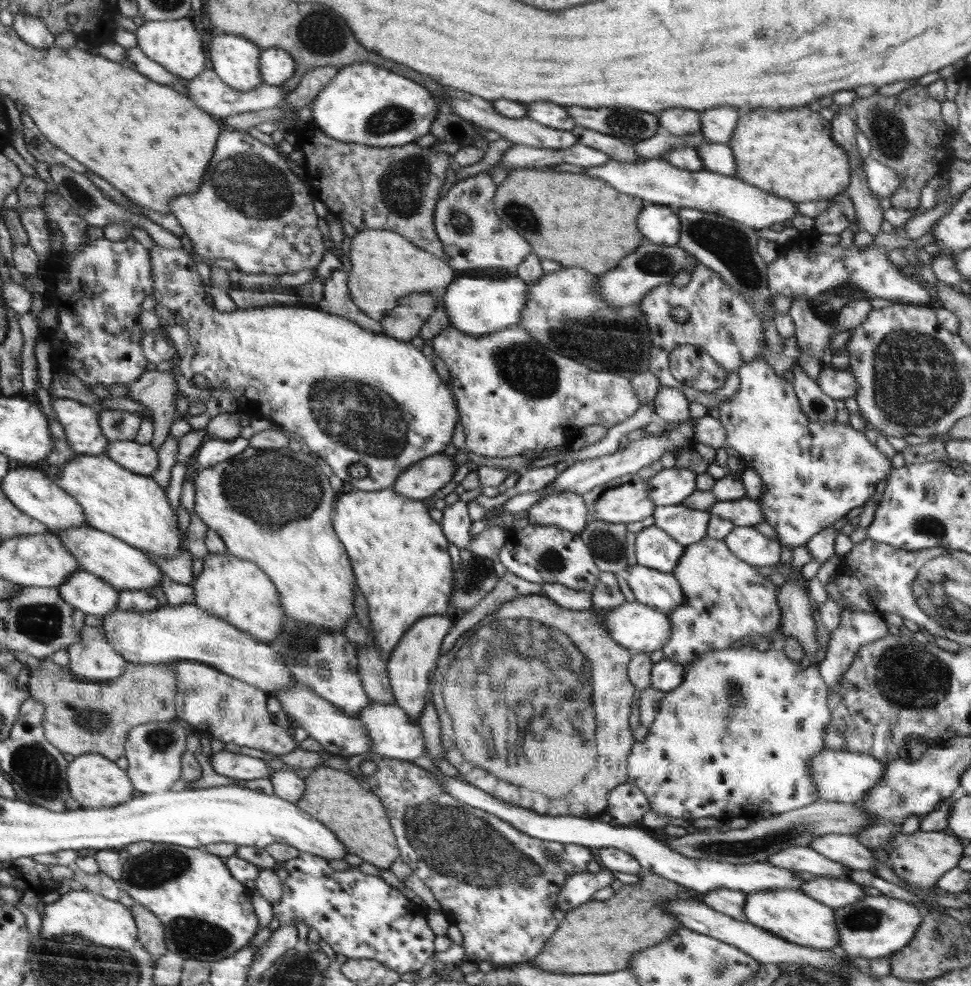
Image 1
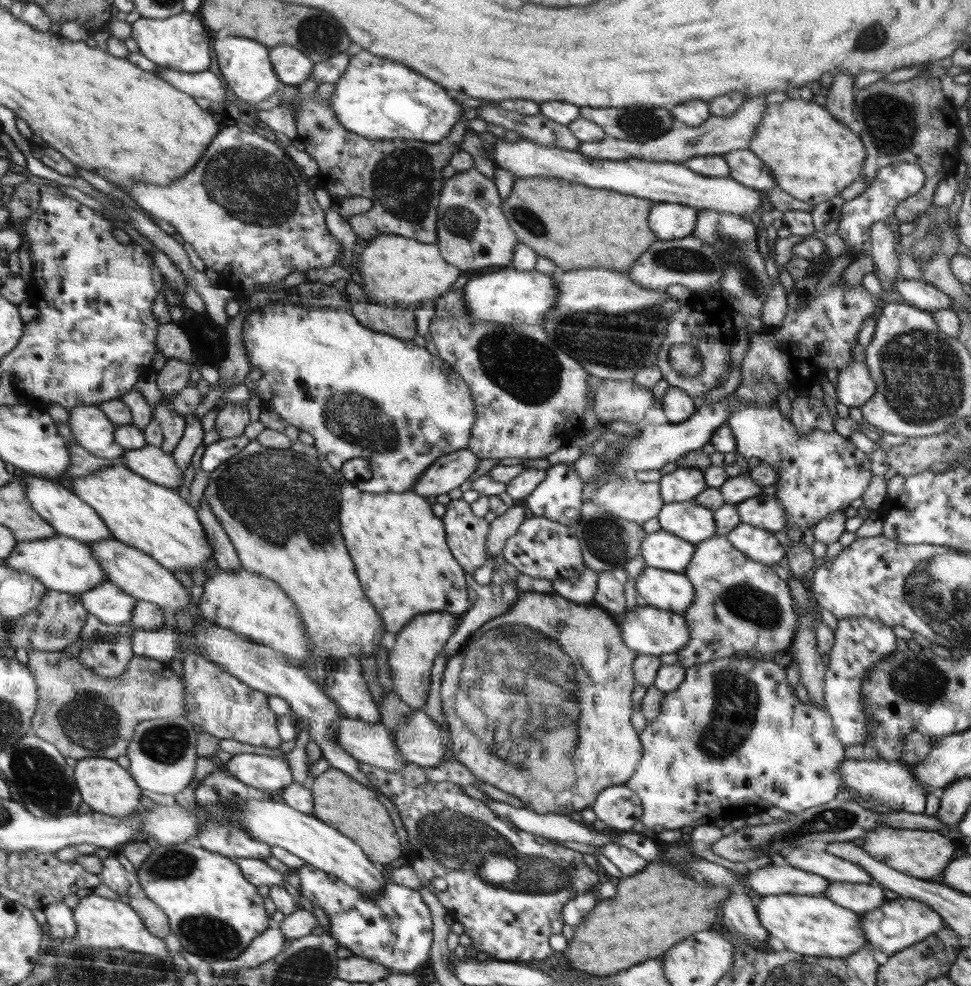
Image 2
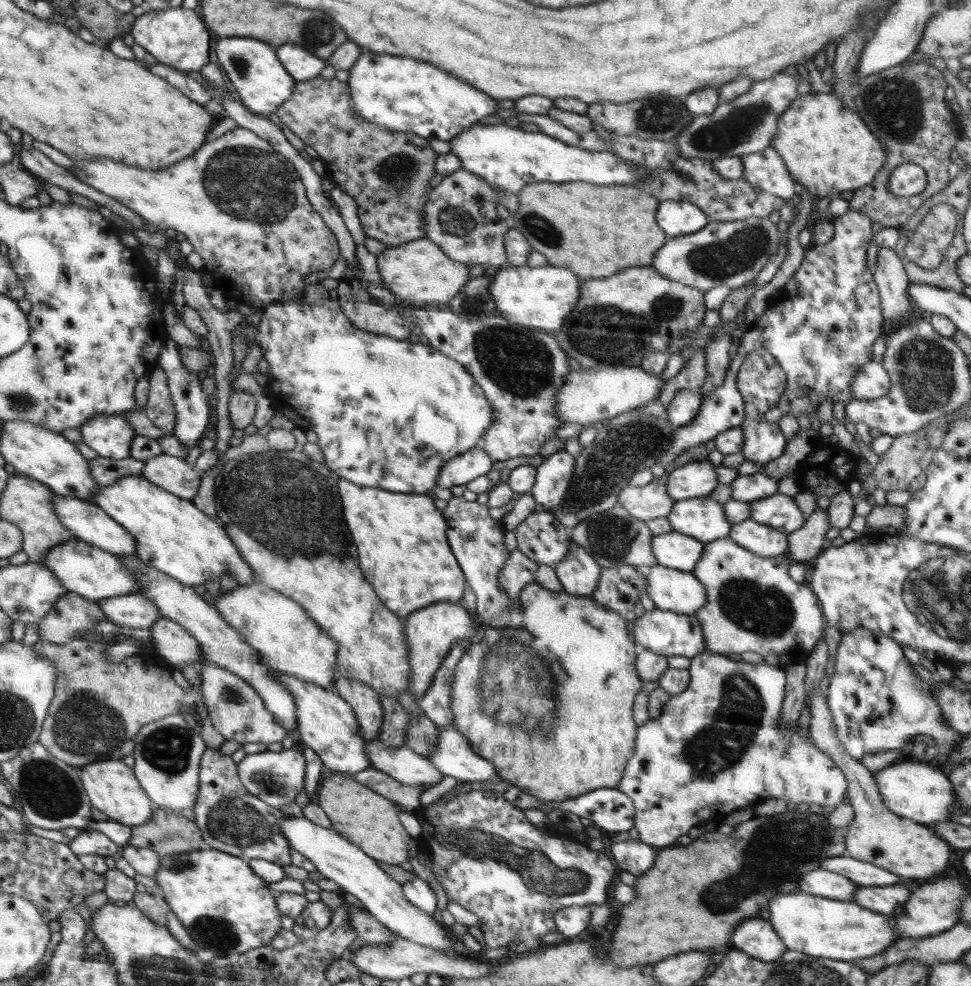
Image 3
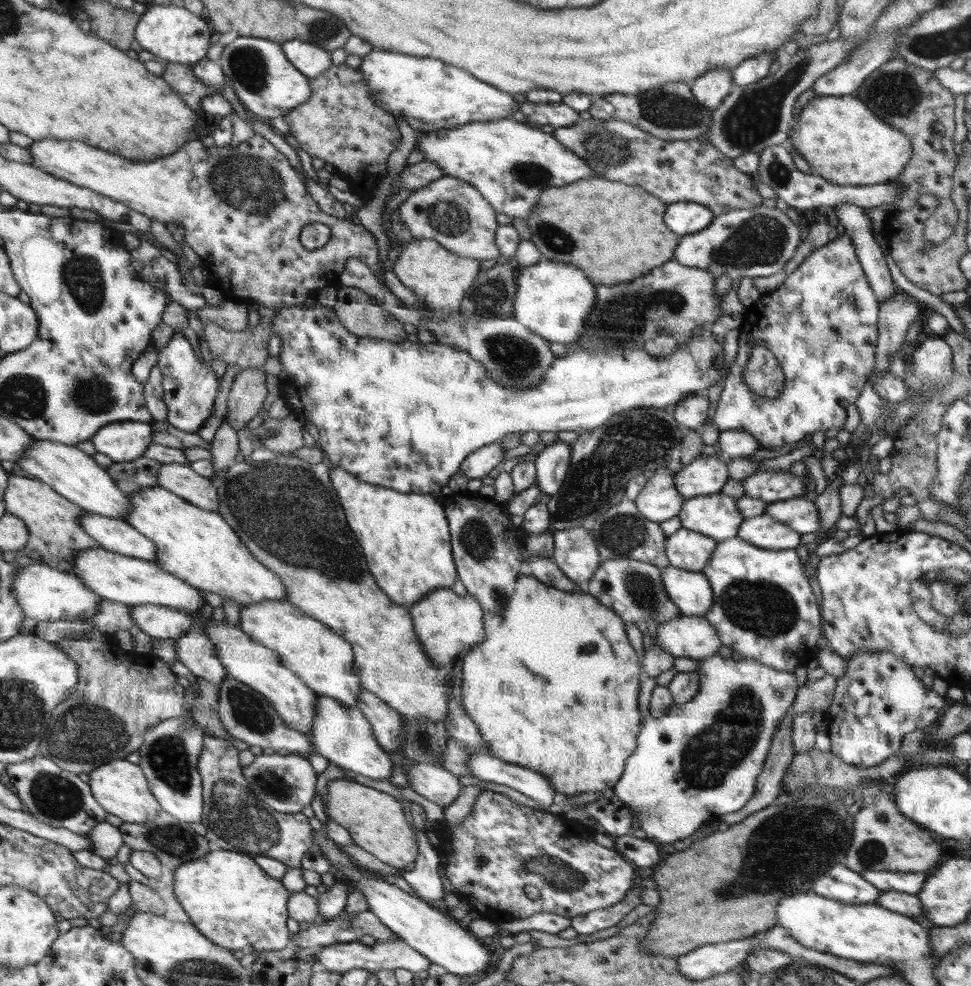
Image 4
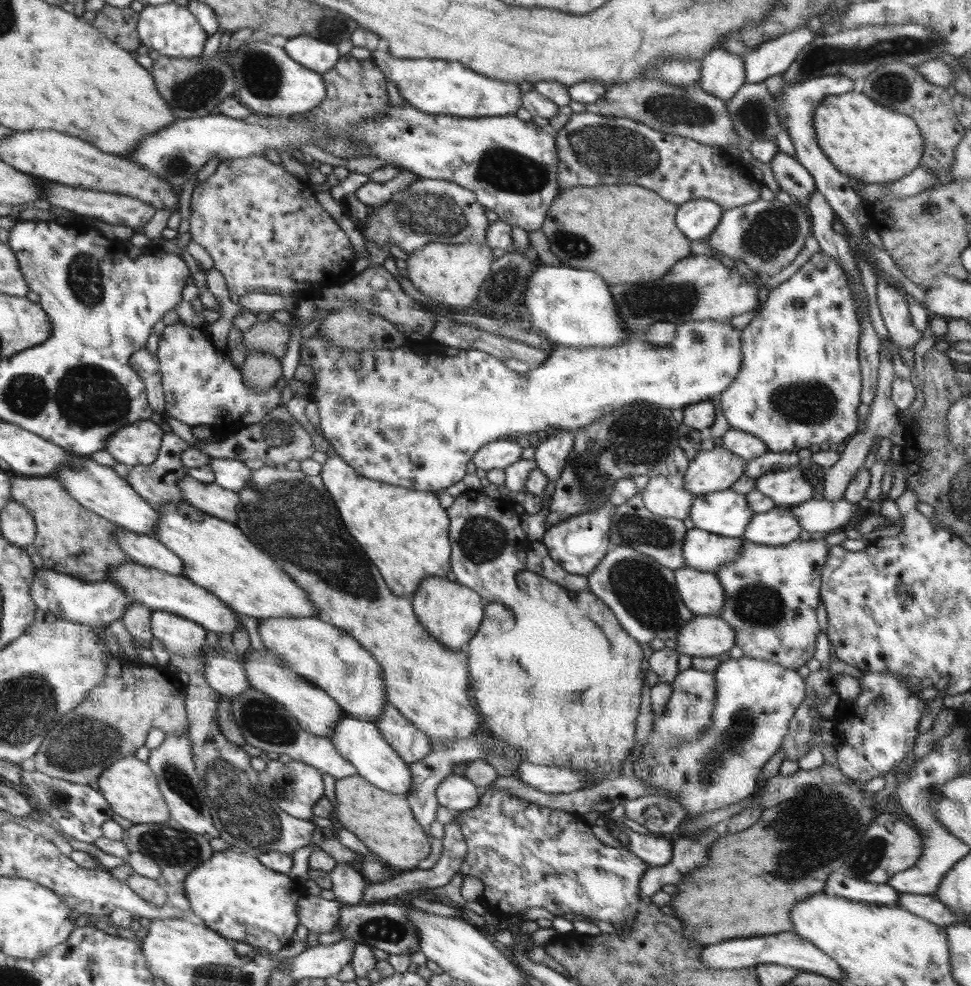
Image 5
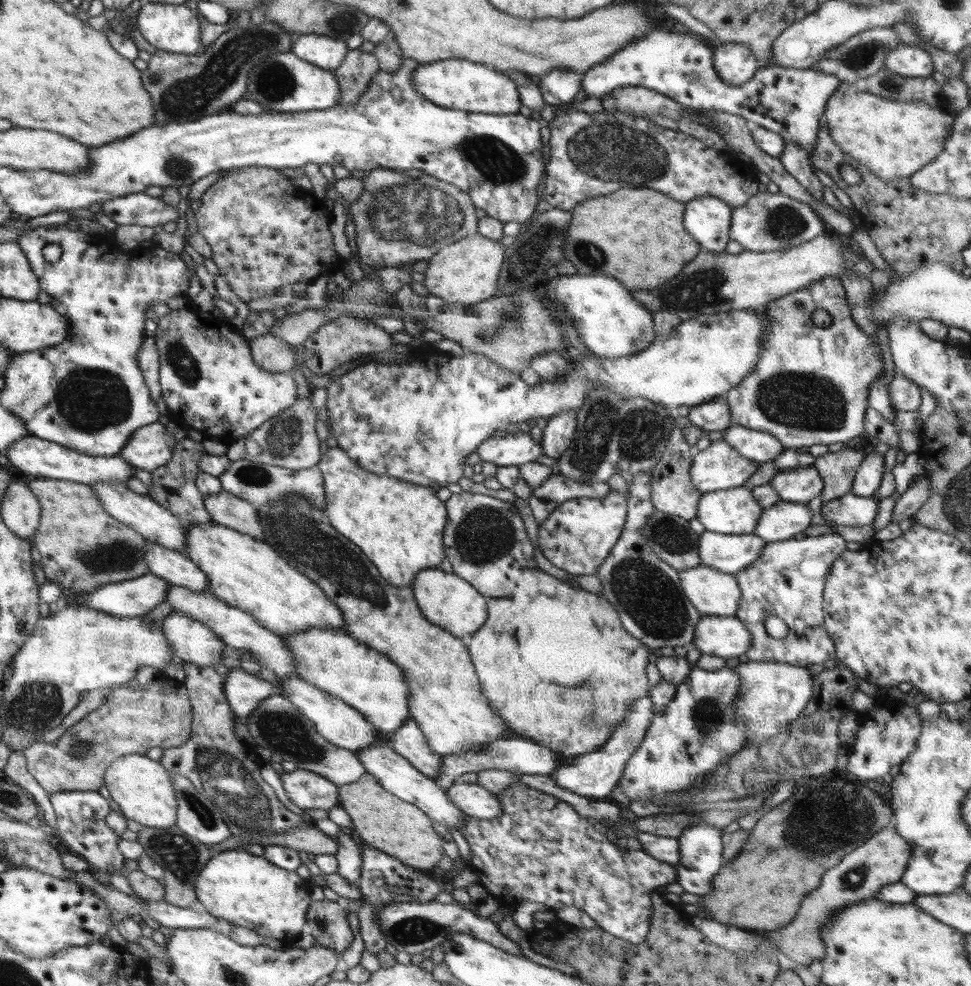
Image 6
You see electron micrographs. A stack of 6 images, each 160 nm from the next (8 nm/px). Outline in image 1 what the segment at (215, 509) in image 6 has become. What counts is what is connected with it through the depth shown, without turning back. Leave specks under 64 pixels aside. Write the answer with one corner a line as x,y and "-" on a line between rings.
109,441
105,450
108,458
121,463
123,467
138,474
151,476
160,465
157,448
151,444
138,444
134,441

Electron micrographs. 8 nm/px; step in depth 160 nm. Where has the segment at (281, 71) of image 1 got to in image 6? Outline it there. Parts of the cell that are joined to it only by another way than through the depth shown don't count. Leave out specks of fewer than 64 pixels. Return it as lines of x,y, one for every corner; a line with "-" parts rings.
307,34
294,42
291,52
314,66
333,72
341,66
350,51
342,40
326,35

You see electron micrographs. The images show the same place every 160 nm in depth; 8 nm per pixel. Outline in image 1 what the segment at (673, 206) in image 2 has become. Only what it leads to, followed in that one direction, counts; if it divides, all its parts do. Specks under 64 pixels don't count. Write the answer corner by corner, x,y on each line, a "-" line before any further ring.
658,203
646,205
637,218
637,226
646,242
674,246
679,239
680,217
675,208

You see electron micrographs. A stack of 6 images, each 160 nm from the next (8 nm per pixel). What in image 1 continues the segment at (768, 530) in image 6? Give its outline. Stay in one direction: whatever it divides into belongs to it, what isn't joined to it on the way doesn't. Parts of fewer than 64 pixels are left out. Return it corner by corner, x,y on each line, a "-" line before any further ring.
750,526
735,527
723,542
737,558
756,568
776,565
781,558
781,545
777,540
767,538

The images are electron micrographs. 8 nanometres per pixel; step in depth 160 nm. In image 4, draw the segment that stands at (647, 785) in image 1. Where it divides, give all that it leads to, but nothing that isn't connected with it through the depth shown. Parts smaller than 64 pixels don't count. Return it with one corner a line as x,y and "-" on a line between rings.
717,654
700,659
700,668
696,672
699,675
699,689
688,702
681,705
673,702
669,706
669,711
660,718
652,716
646,718
645,725
642,726
641,733
638,734
638,748
634,749
632,756
626,763
625,772
622,773
620,780
613,789
613,793
635,814
635,818
639,822
639,828
644,830
645,839
650,842
673,844
677,840
688,838
708,822
719,820
723,814
730,814
742,809
754,794
758,775
762,772
771,747
772,737
778,728
779,722
793,705
797,695
796,675
787,671
775,670
753,659
743,658
735,662
732,658
722,658

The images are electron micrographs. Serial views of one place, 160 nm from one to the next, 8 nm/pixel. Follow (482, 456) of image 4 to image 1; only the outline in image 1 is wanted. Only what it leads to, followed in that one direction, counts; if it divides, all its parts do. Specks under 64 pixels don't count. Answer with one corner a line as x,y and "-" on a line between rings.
440,452
406,469
394,481
391,489
402,496
422,501
452,481
454,474
460,469
454,454

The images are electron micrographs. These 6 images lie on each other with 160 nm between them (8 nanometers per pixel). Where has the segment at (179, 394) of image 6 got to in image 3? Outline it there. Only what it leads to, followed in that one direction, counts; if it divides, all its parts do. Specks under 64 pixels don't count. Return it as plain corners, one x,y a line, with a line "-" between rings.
170,339
166,342
161,354
161,367
164,369
168,379
168,386
176,411
176,426
174,436
181,440
186,450
192,450
194,446
202,440
202,434
208,426
210,420
210,410
208,410
208,398
200,388
200,380
194,376
193,372
185,369
181,359
182,346

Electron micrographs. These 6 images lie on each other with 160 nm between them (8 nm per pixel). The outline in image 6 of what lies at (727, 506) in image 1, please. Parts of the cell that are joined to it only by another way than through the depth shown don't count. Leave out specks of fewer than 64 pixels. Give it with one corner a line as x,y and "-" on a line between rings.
852,492
826,501
821,515
828,523
844,527
871,526
876,522
879,501
872,496
858,496

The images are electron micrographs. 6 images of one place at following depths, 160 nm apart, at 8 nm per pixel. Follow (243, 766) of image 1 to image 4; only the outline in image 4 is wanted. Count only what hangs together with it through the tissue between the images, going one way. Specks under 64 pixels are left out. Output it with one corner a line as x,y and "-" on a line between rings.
262,753
256,755
254,761
246,766
244,775
255,796
261,798
262,802
277,812
301,813
303,808
310,806
315,800
318,774
309,760
303,756

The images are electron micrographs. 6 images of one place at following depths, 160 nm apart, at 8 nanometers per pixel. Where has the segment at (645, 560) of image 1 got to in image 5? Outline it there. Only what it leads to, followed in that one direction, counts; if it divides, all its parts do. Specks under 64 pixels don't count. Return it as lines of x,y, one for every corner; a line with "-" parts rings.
692,528
686,532
682,555
686,567
714,573
720,566
736,562
740,558
740,548
745,544
744,538
722,537

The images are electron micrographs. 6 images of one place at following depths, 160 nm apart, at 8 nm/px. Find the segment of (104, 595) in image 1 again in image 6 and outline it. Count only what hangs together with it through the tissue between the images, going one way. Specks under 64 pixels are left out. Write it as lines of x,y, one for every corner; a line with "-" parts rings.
172,613
164,617
161,625
174,654
184,662
198,666
215,666
223,662
225,642
204,622
182,613

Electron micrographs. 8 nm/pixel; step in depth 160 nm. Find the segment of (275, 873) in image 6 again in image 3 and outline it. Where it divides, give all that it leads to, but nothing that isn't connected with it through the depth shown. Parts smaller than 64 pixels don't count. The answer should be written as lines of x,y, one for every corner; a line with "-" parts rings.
209,847
180,854
169,854
159,859
159,867
153,877
156,884
162,888
162,900
190,934
190,938
198,948
196,955
200,961
208,962
217,956
237,957
249,950
267,945
278,934
280,910
276,908
274,896
266,888
266,882
254,874
247,860

